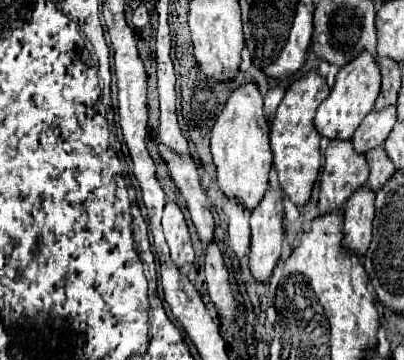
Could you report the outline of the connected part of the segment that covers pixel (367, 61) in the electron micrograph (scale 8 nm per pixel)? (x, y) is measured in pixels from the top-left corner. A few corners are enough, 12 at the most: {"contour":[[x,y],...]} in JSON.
{"contour":[[369,53],[339,69],[315,129],[351,139],[379,95]]}

